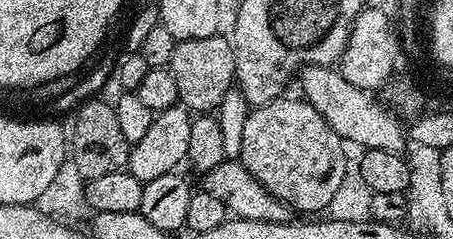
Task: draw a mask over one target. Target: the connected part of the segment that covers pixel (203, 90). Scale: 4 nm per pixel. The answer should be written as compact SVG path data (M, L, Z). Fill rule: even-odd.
M225 35L212 38L192 38L175 43L169 70L172 78L176 78L178 103L194 114L210 114L220 106L224 94L235 87L236 62L234 61L234 45Z

